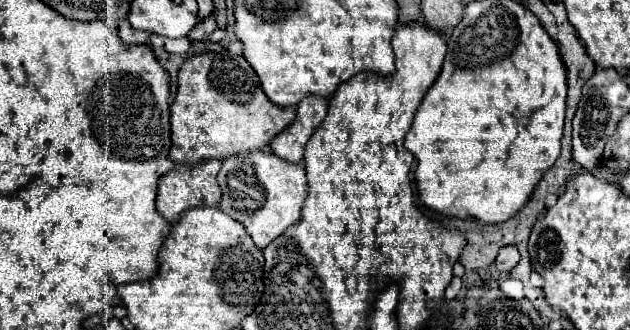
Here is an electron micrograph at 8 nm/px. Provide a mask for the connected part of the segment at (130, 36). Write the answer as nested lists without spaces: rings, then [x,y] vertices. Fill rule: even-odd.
[[[123,20],[123,22],[119,24],[119,36],[121,36],[121,40],[127,42],[127,44],[147,44],[147,42],[149,42],[149,34],[131,28],[131,24],[129,24],[127,20]]]

